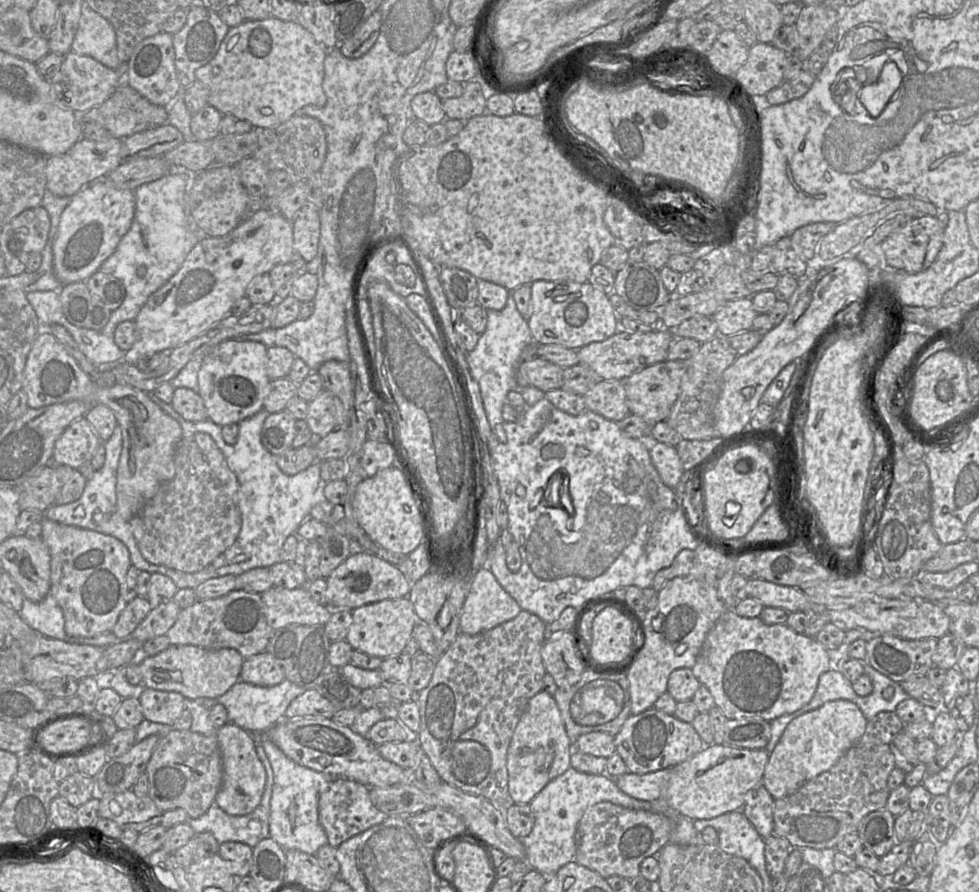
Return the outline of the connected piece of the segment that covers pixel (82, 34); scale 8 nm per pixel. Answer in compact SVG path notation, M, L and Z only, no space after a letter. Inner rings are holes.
M85 2L70 51L90 56L106 67L121 69L116 32L112 23Z

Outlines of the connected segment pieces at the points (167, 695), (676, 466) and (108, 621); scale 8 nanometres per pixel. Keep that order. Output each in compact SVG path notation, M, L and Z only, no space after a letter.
M145 688L139 697L145 720L173 727L185 709L185 697L177 692Z
M661 442L647 443L649 443L651 461L662 482L667 487L675 489L684 473L675 447Z
M46 517L41 520L41 539L50 553L50 593L61 607L65 632L72 637L94 637L112 631L126 607L125 582L131 564L128 548L119 539L93 530L64 525Z

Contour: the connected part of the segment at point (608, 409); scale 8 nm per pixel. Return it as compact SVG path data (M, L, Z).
M600 380L583 396L587 410L619 422L630 414L621 380Z

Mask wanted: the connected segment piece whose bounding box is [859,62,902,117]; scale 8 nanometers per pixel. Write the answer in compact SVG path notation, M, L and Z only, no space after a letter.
M887 62L878 79L864 86L859 99L871 117L879 117L902 83L902 73L895 62Z

